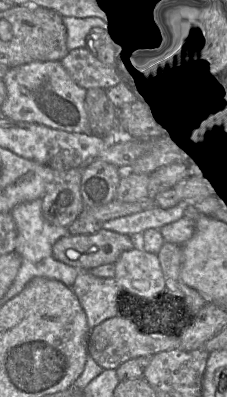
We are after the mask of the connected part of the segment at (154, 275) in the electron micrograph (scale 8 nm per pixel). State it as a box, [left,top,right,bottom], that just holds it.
[114,248,165,298]

